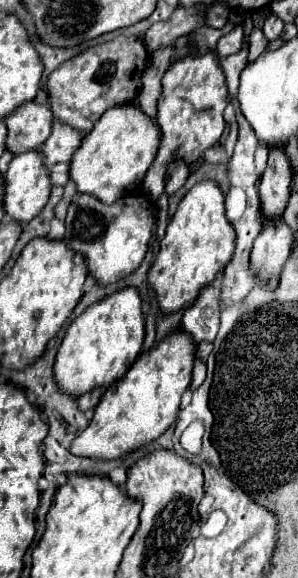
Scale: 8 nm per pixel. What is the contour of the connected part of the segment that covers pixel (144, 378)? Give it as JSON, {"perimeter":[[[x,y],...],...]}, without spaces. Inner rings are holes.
{"perimeter":[[[181,330],[155,344],[151,352],[141,354],[131,370],[105,390],[91,424],[73,440],[71,454],[95,460],[117,460],[157,440],[177,420],[181,396],[191,384],[193,362],[195,344]]]}

